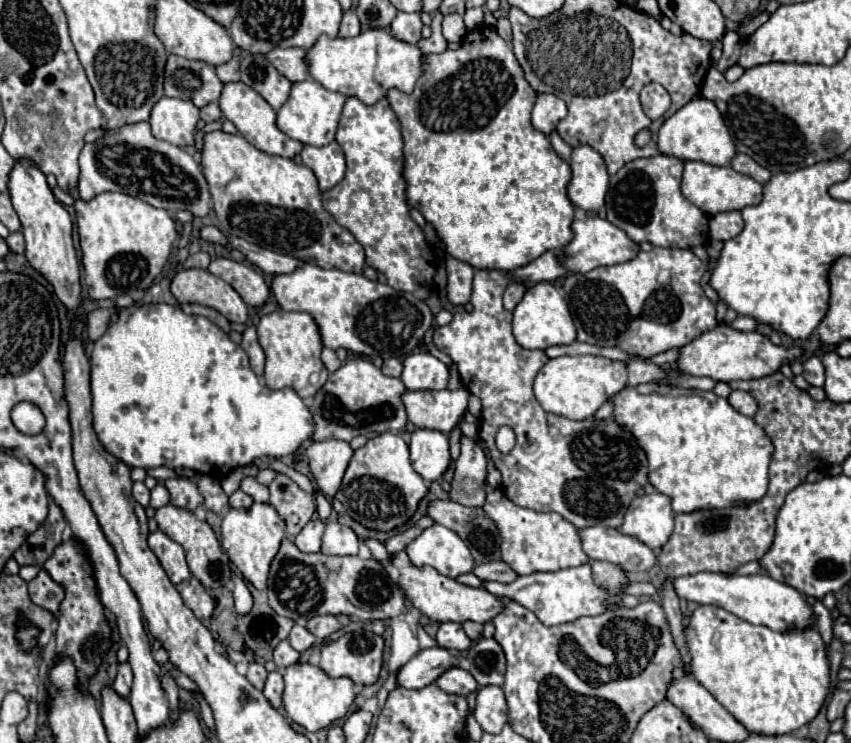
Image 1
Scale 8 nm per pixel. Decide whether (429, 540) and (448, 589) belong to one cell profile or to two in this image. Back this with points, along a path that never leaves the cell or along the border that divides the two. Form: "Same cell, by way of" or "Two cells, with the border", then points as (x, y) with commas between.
Two cells, with the border (405, 551), (408, 554), (410, 561), (416, 567), (433, 567), (440, 575), (445, 575), (446, 577), (450, 577), (450, 579), (456, 580)

